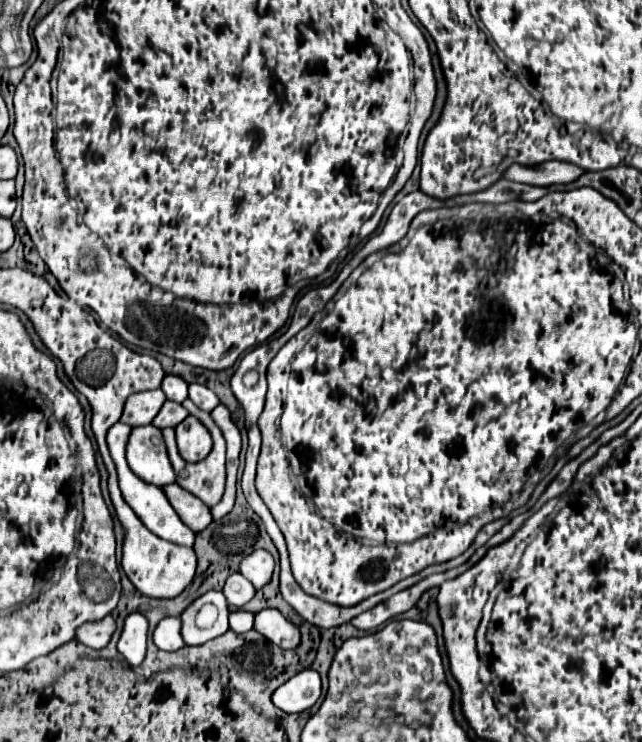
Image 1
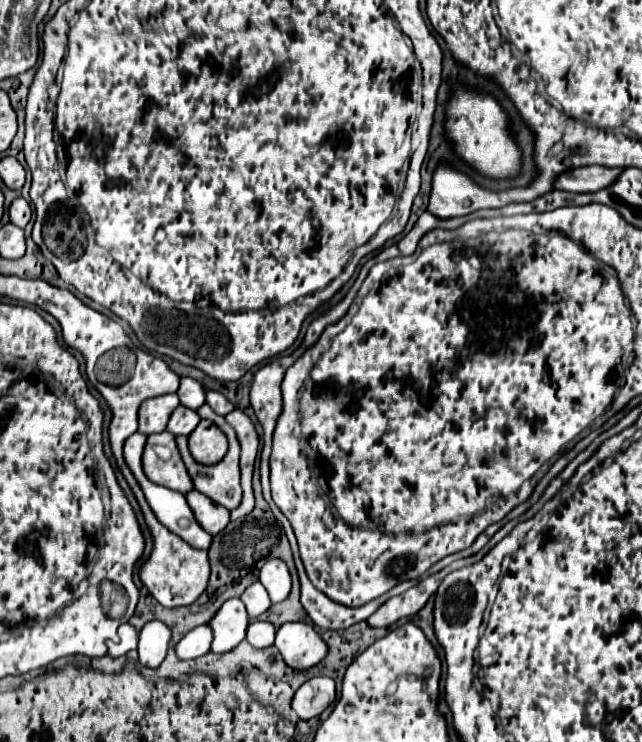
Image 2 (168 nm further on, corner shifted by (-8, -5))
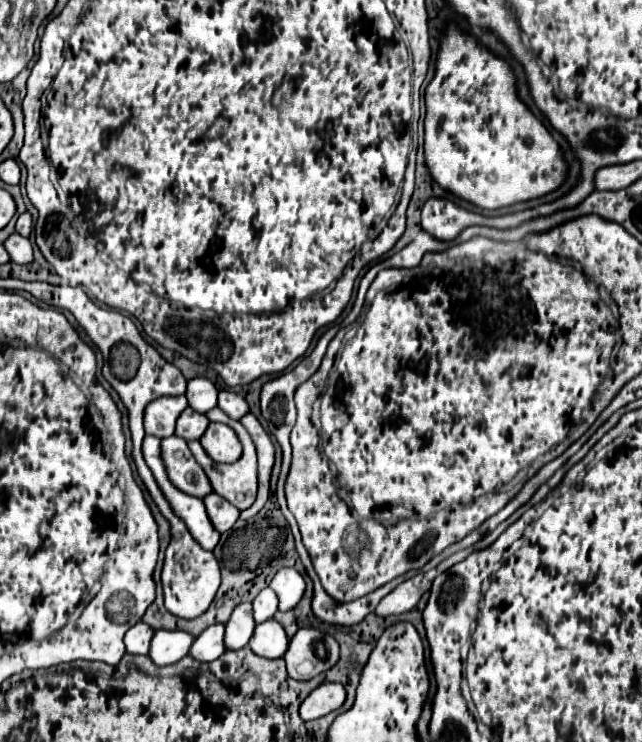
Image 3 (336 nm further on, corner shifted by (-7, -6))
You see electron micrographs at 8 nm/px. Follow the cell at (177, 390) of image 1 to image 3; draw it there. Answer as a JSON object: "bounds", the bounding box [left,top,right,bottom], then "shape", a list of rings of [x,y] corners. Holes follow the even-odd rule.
{"bounds":[185,377,219,413],"shape":[[[195,377],[189,381],[185,395],[187,395],[189,405],[195,411],[207,413],[209,409],[217,407],[217,393],[219,393],[219,389],[213,385],[213,381],[209,381],[205,377]]]}

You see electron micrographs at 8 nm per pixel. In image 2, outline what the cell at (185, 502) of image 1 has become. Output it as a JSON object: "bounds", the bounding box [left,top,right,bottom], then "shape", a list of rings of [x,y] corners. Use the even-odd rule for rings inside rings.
{"bounds":[186,490,230,536],"shape":[[[190,490],[186,494],[186,502],[190,504],[198,524],[212,536],[216,536],[220,530],[224,530],[226,524],[230,522],[230,512],[224,506],[214,504],[210,498],[206,498],[204,494],[200,494],[196,490]]]}

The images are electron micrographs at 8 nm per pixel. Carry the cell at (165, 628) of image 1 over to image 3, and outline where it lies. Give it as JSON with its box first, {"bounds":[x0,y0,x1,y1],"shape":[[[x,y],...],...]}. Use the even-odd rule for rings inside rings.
{"bounds":[191,625,227,661],"shape":[[[211,625],[207,627],[199,637],[197,641],[193,643],[191,647],[191,657],[197,659],[197,661],[215,661],[219,659],[227,649],[225,649],[225,643],[223,643],[223,635],[225,635],[225,625]]]}

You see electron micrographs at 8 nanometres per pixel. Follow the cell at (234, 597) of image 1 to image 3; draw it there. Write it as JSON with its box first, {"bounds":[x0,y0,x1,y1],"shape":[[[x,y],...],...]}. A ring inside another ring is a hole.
{"bounds":[253,587,277,623],"shape":[[[267,587],[253,601],[253,617],[257,623],[263,623],[271,619],[275,613],[277,613],[277,595],[273,593],[273,589]]]}

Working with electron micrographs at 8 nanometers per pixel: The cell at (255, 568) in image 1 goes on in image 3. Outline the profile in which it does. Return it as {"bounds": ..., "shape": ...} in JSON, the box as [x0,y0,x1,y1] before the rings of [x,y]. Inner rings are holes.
{"bounds":[269,569,305,611],"shape":[[[281,569],[269,587],[279,597],[279,611],[291,611],[297,607],[305,593],[305,579],[297,569]]]}

